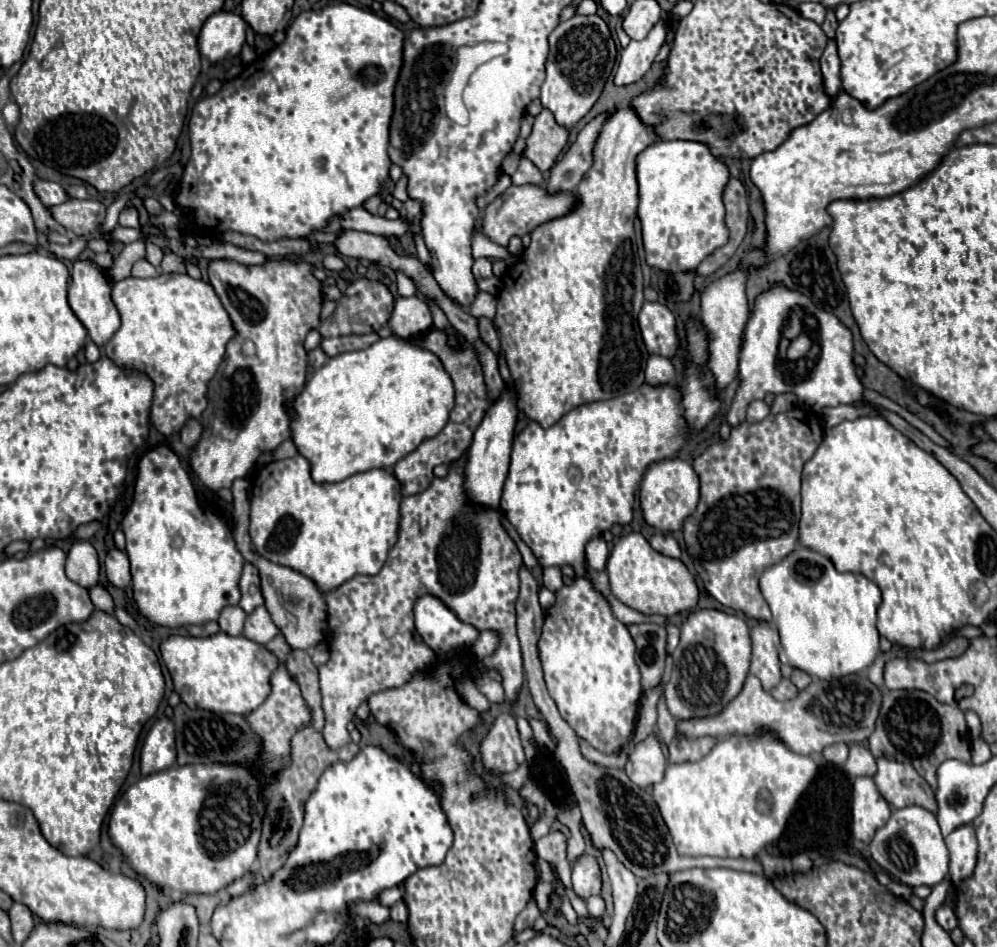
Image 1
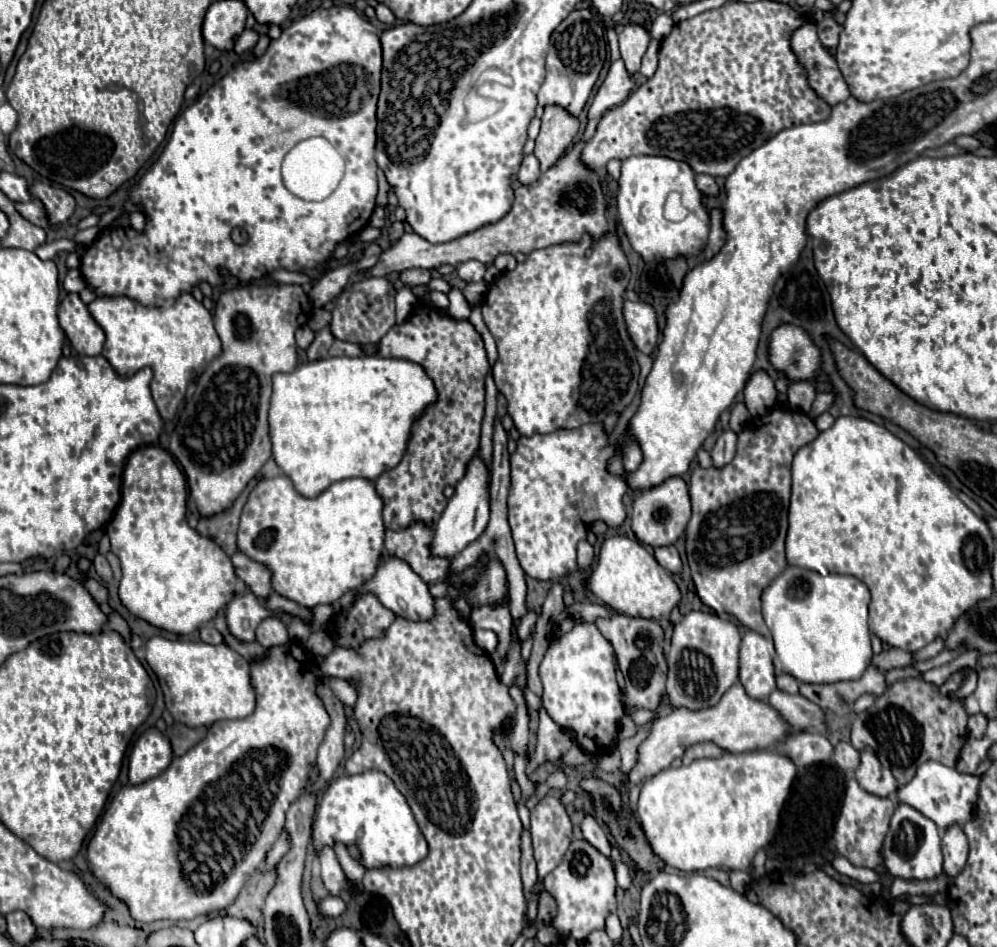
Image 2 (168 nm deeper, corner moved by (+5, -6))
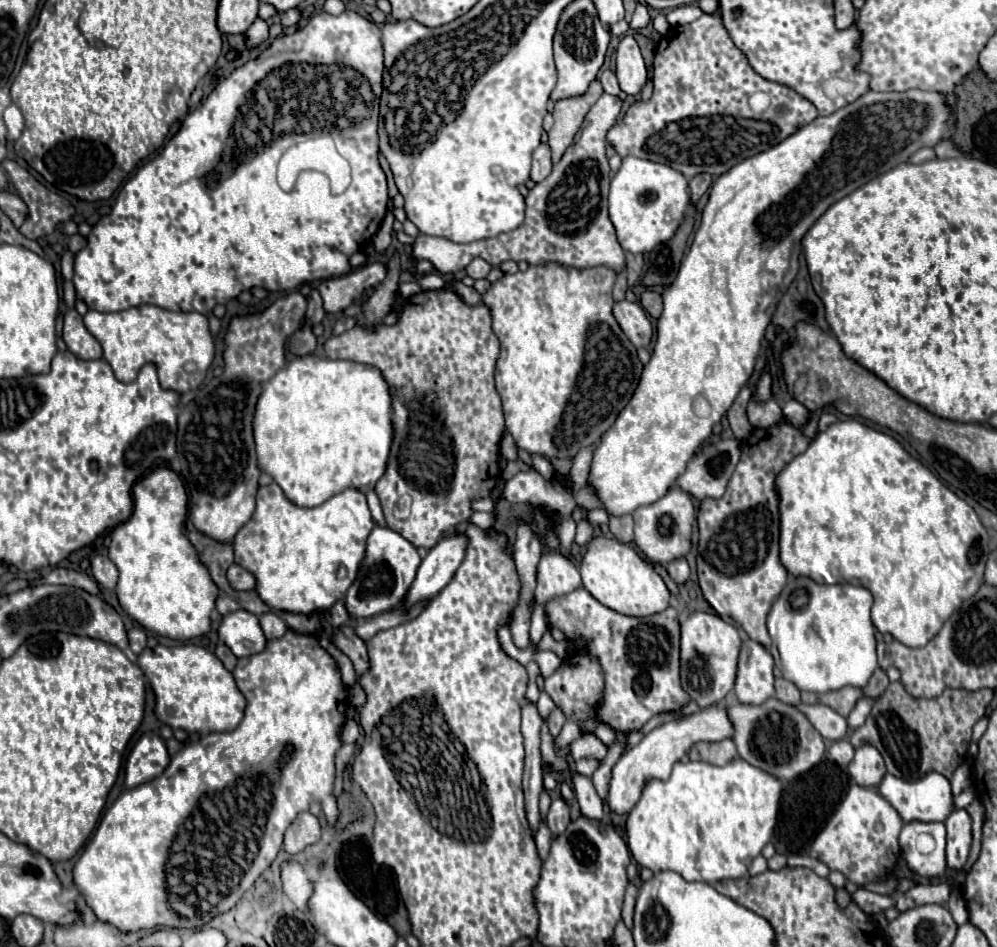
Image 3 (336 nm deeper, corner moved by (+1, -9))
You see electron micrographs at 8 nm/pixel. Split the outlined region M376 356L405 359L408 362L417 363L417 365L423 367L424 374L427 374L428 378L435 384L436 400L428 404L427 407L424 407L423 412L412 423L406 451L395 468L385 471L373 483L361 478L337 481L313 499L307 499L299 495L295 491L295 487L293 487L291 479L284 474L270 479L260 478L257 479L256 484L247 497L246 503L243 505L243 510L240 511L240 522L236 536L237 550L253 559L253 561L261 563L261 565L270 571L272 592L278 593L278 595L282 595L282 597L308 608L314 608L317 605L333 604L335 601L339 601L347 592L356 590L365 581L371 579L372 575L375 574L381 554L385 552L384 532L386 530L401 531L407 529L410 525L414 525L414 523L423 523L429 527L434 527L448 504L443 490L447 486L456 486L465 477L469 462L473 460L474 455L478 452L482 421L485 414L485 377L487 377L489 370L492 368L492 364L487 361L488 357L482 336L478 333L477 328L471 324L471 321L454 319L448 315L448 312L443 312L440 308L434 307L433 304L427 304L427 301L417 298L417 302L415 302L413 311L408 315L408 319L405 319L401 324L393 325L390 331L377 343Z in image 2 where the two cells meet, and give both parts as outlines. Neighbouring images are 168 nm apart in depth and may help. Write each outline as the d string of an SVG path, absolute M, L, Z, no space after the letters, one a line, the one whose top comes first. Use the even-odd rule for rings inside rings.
M417 298L414 309L401 324L391 327L377 343L376 356L383 358L405 359L423 367L424 374L435 384L436 400L432 401L412 423L408 436L407 448L403 458L395 468L385 471L375 482L375 491L383 500L382 519L386 530L401 531L414 523L423 523L434 527L443 514L448 500L443 490L447 486L456 486L467 472L469 462L478 452L482 421L485 414L485 377L492 368L487 361L484 341L477 328L469 320L458 320L450 317L433 304Z
M284 474L270 479L260 478L257 479L256 484L247 497L246 503L243 505L243 510L240 511L240 522L236 536L237 550L253 559L253 561L261 563L270 571L272 592L278 593L278 595L282 595L282 597L308 608L314 608L317 605L333 604L335 601L339 601L347 592L356 590L375 574L381 554L385 552L384 532L386 527L382 519L383 507L383 500L377 495L374 484L367 481L367 479L352 478L337 481L329 486L328 489L325 489L323 493L319 494L318 497L307 499L295 491L293 482Z

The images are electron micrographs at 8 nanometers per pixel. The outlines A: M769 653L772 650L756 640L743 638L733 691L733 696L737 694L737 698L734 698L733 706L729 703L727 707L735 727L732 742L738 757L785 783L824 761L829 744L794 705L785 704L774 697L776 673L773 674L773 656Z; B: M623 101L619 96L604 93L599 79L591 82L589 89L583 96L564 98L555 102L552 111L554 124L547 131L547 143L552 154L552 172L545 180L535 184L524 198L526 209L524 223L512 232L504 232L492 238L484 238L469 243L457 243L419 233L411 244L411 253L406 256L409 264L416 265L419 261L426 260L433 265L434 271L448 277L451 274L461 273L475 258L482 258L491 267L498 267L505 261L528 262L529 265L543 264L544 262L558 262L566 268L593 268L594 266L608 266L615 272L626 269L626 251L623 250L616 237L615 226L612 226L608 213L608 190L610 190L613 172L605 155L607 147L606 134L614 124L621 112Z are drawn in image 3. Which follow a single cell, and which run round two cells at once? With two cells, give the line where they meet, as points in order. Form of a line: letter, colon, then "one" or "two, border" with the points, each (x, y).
A: two, border (773, 697), (769, 697), (758, 704), (734, 701)
B: two, border (604, 93), (592, 104), (576, 131), (573, 141), (553, 164)

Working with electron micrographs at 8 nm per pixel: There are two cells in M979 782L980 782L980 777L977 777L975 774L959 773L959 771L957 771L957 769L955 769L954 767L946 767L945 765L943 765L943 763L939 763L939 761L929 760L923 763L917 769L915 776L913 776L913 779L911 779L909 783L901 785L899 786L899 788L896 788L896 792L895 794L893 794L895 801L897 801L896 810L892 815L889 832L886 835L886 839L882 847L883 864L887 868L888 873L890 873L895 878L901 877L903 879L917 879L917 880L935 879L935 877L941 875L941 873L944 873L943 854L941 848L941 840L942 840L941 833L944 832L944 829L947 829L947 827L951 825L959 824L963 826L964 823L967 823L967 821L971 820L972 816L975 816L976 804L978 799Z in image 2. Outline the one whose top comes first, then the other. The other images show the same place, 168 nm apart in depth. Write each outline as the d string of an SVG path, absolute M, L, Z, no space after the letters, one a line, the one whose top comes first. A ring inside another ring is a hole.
M929 760L923 763L909 783L896 788L893 797L897 803L912 806L931 821L936 823L940 832L955 824L964 823L975 816L980 777L975 774L959 773L954 767L946 767L939 761Z
M897 803L890 821L889 832L882 847L883 864L893 877L928 880L944 873L941 832L934 821L907 806Z

